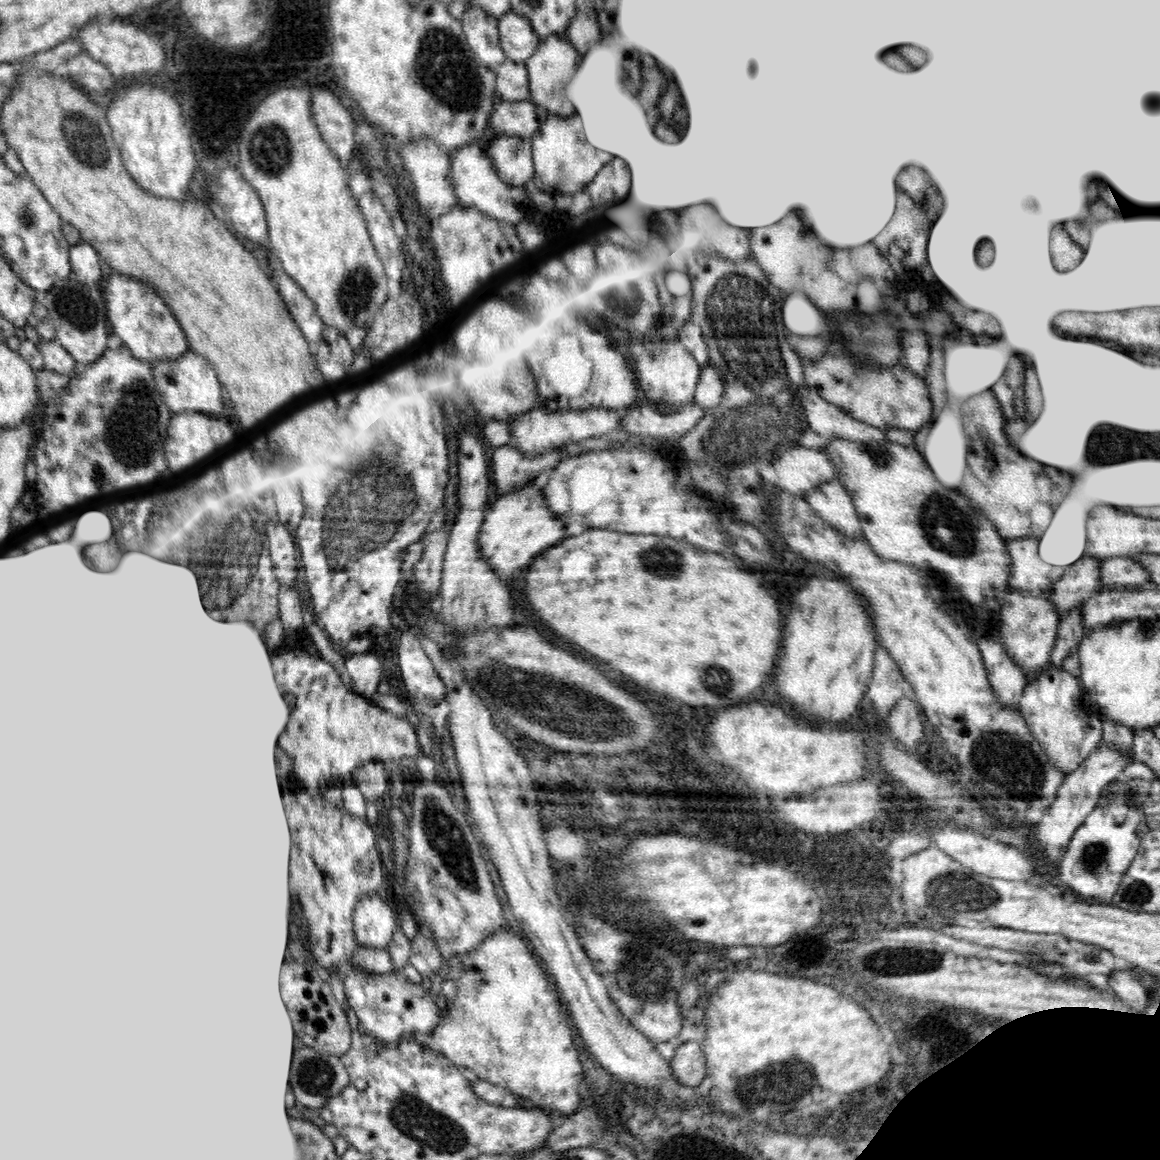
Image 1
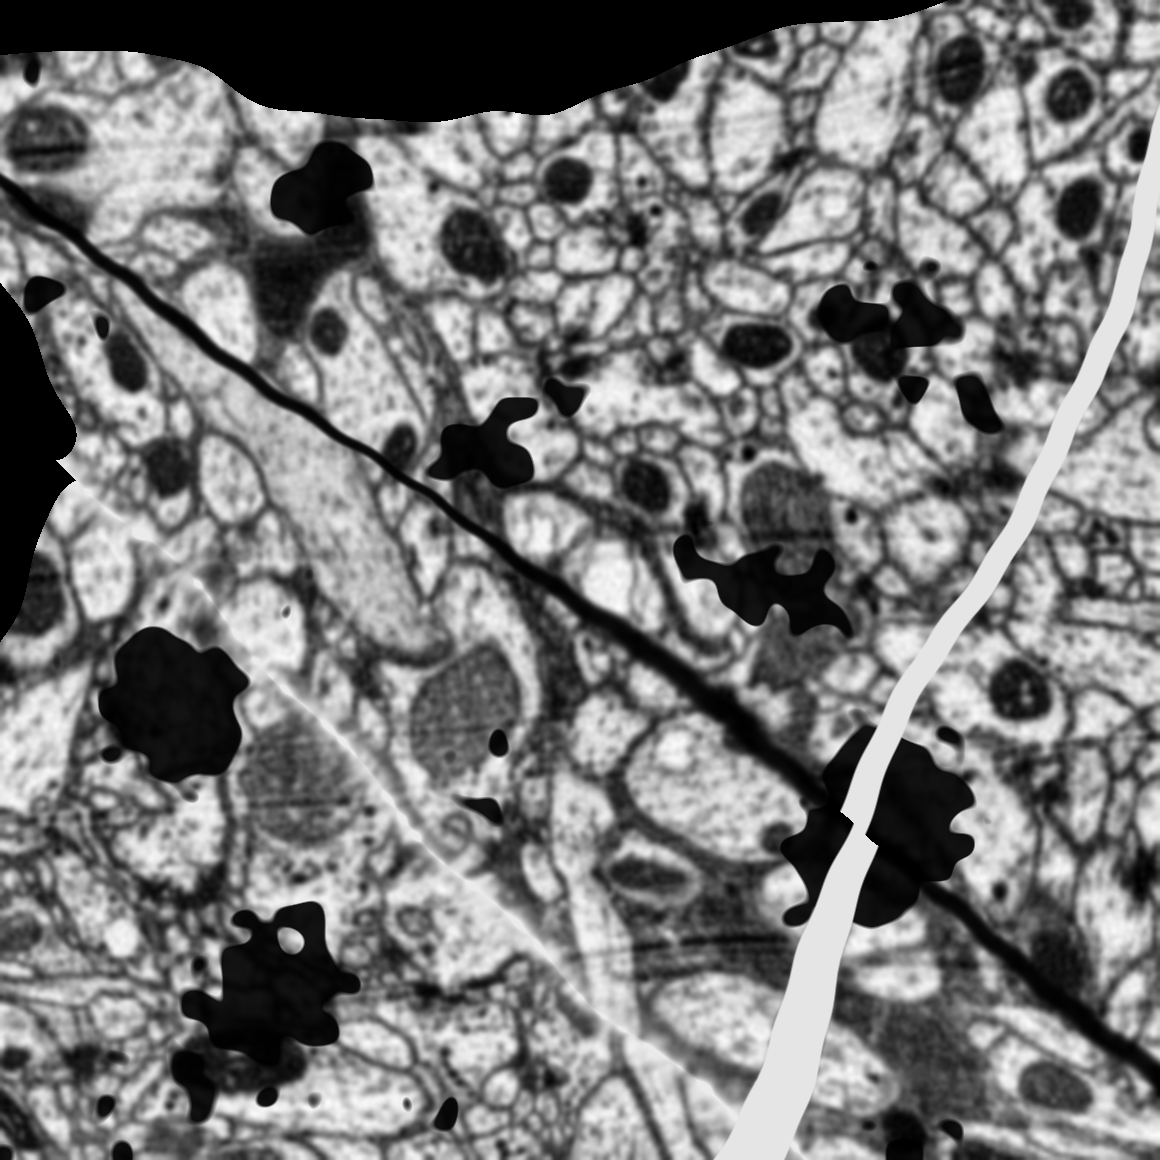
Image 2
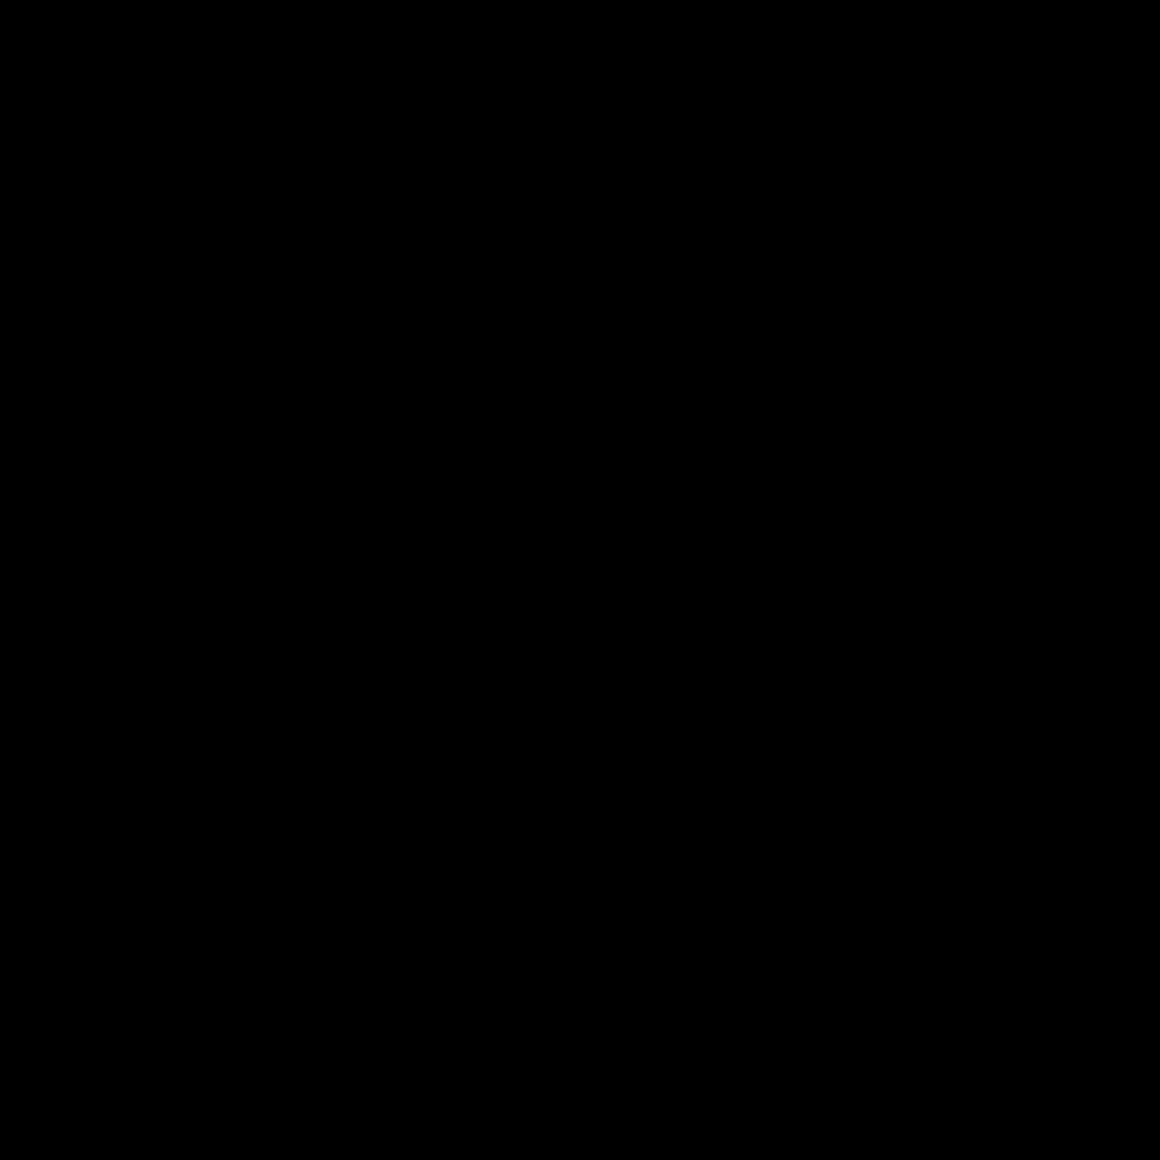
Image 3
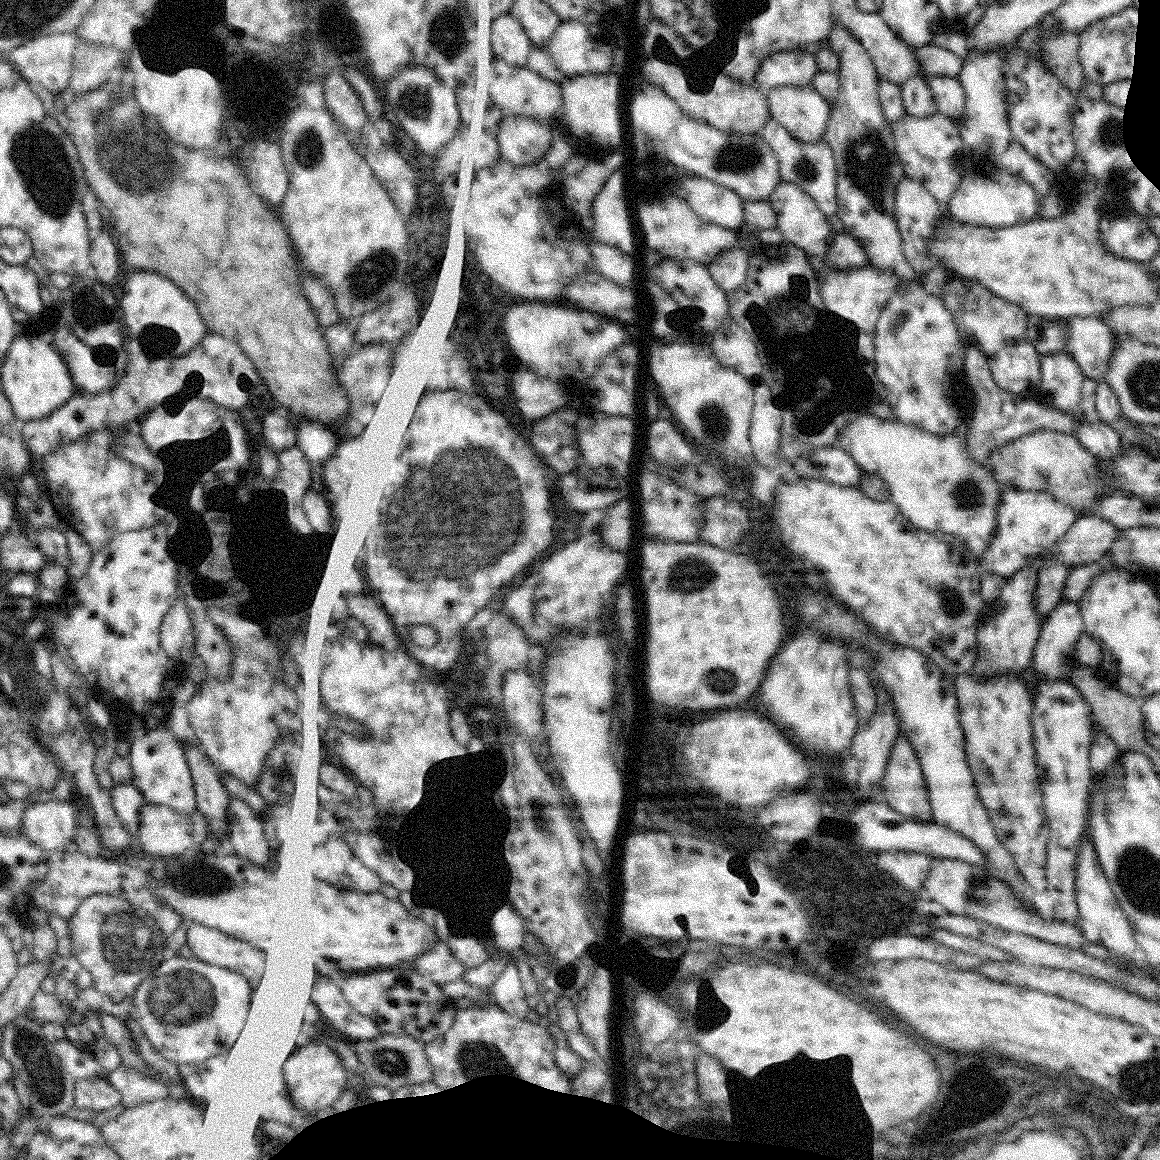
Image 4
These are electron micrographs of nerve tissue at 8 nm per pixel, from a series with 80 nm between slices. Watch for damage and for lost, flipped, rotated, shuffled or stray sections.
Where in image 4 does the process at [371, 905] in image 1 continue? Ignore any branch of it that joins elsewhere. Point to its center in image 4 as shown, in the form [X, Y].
[466, 947]

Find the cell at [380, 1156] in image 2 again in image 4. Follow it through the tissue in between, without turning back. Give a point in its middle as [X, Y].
[207, 944]

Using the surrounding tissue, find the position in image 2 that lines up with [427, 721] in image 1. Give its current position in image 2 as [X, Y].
[552, 911]

